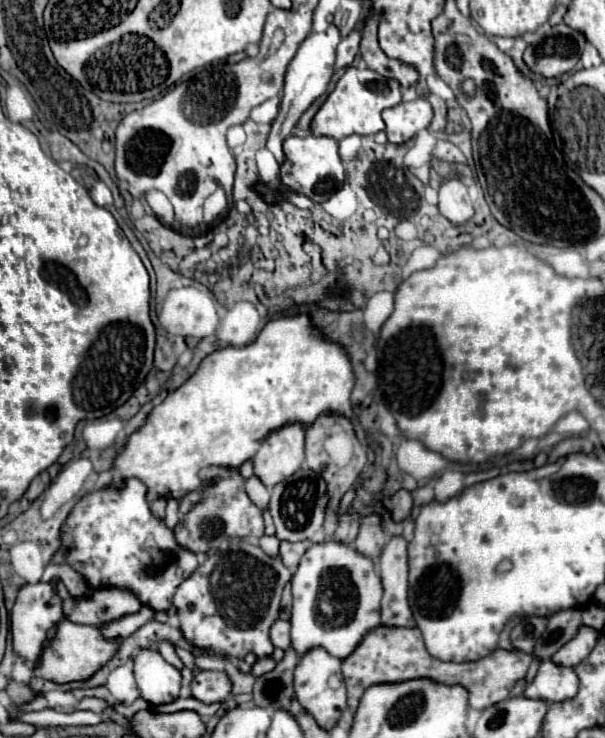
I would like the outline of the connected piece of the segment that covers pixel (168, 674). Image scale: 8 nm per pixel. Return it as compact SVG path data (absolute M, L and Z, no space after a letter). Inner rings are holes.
M140 649L134 657L136 685L152 705L172 703L180 691L180 671L170 665L158 651Z

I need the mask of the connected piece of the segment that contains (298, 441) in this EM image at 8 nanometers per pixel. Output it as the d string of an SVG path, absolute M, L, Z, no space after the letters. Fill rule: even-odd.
M290 423L272 431L254 455L254 473L266 487L272 487L300 469L304 463L306 427Z

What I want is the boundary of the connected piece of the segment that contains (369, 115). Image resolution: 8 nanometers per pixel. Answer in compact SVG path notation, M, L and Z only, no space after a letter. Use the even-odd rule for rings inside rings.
M348 67L344 75L338 79L334 91L318 109L316 117L312 119L312 133L326 135L332 139L344 139L354 133L374 135L386 127L382 121L382 111L398 105L400 101L402 101L402 93L400 93L400 83L396 79L386 79L372 69Z

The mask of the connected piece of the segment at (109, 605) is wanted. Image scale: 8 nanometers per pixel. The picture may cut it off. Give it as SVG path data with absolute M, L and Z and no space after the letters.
M60 579L54 581L56 591L64 599L65 619L74 623L85 625L102 625L108 621L114 621L128 613L140 611L140 601L130 591L120 591L114 587L98 589L92 593L92 597L72 599L64 589L64 583Z

